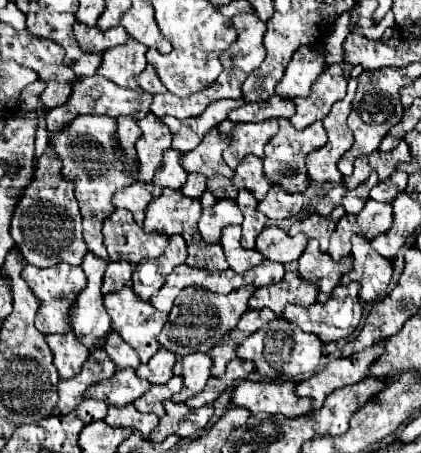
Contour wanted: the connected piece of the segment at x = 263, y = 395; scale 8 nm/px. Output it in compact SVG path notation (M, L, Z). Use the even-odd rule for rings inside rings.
M240 382L230 402L238 408L246 408L252 416L258 414L282 414L286 418L298 418L310 412L308 398L296 398L294 382Z

